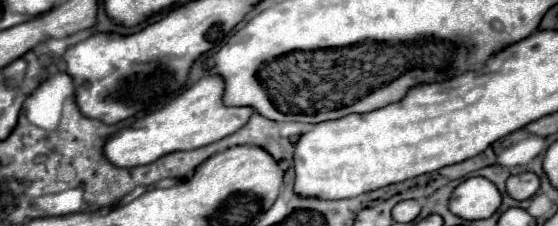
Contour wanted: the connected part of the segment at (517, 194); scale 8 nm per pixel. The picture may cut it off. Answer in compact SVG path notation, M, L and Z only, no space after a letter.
M520 173L520 175L512 175L506 181L506 191L512 199L516 201L524 201L530 199L540 187L540 179L534 173Z

